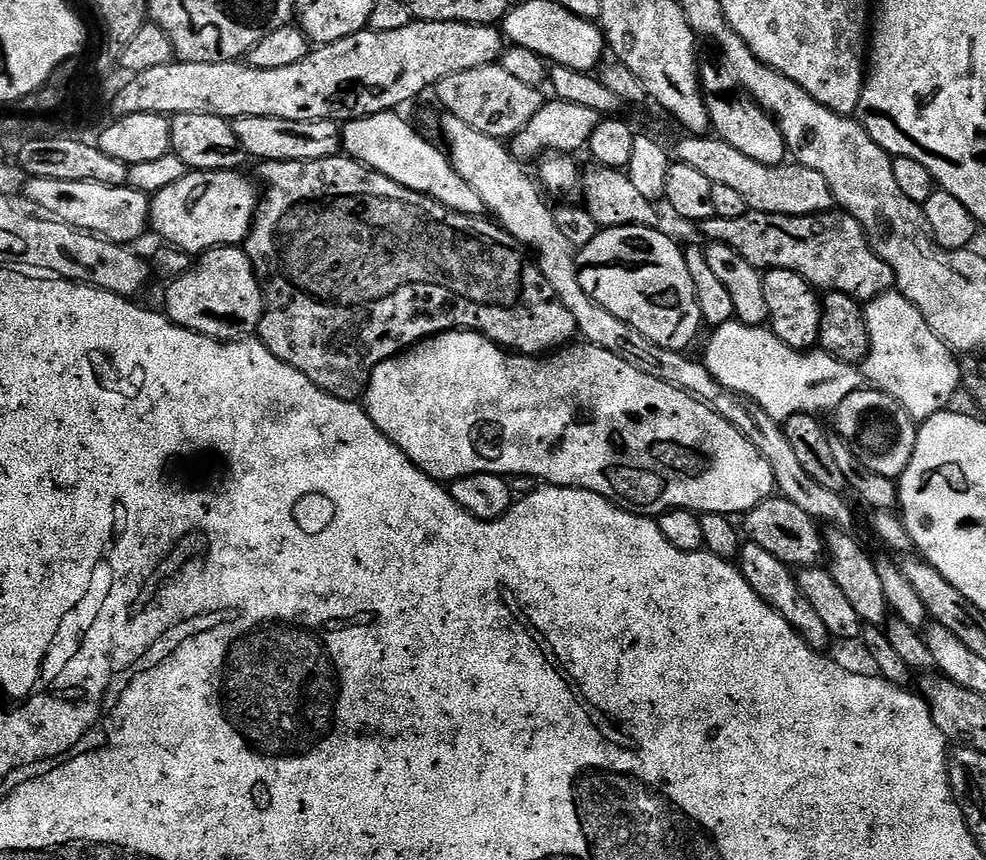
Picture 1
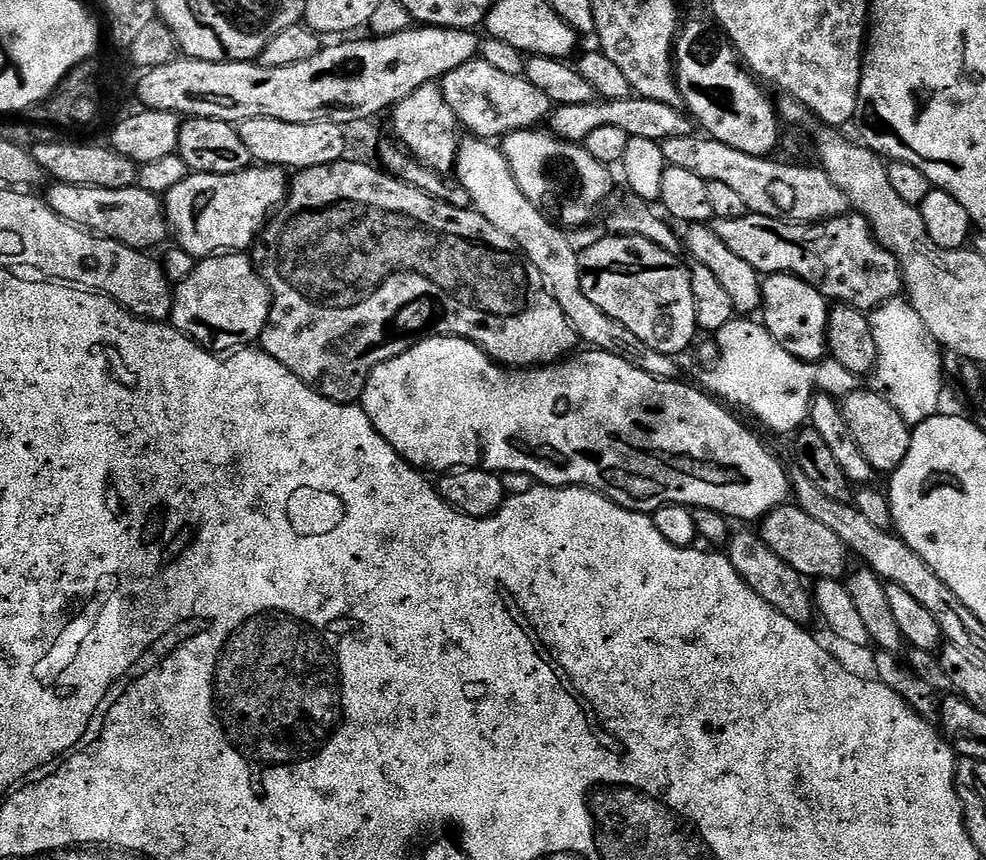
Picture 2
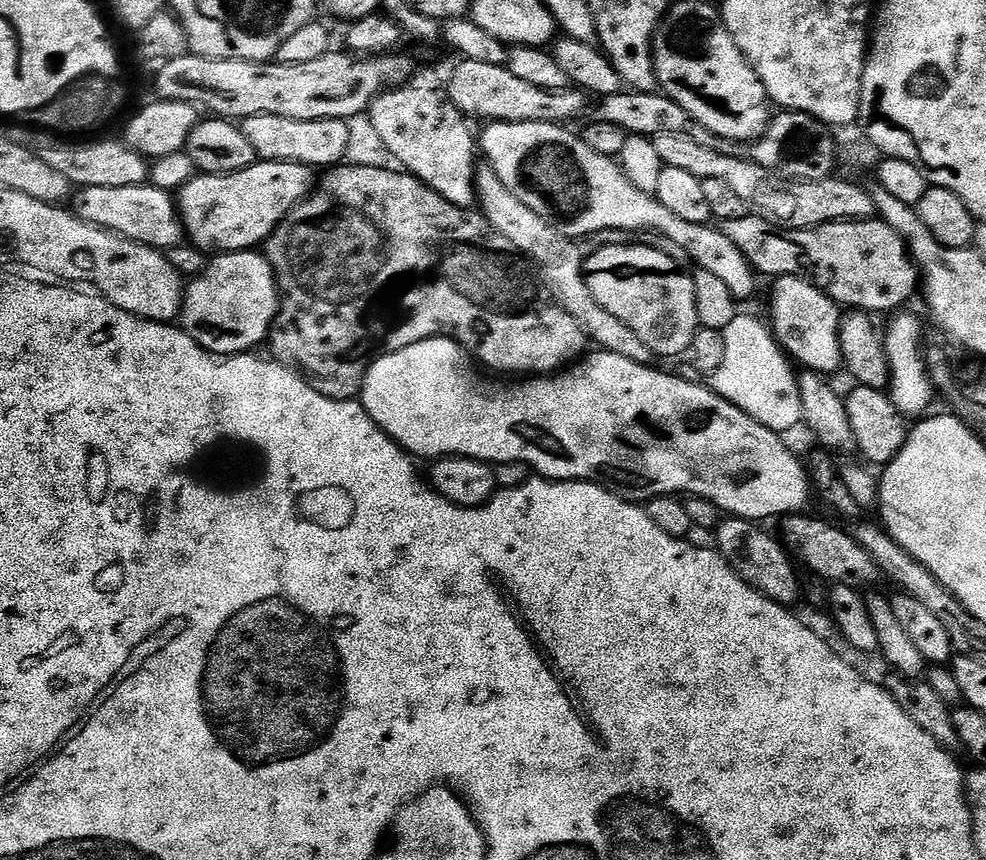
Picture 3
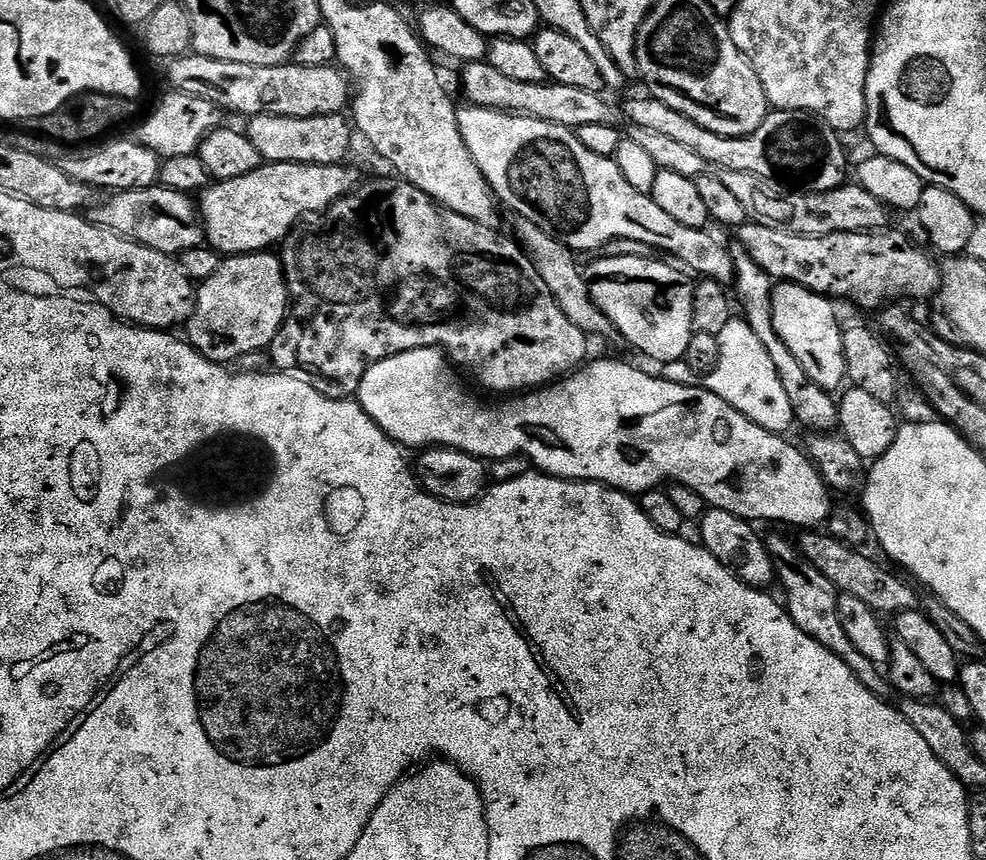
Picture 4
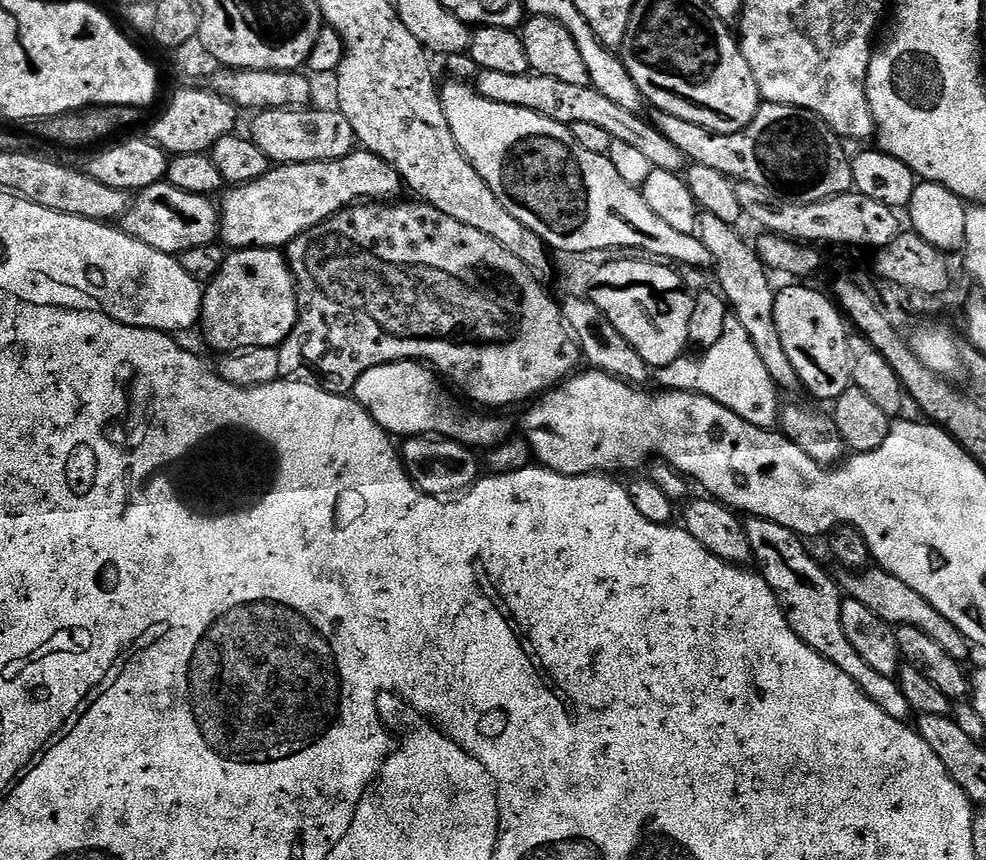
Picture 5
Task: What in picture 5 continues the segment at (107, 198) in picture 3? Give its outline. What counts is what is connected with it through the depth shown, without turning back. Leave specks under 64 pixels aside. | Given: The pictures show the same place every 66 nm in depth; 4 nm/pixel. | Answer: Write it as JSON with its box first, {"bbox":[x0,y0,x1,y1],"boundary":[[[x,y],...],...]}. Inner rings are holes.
{"bbox":[118,182,221,257],"boundary":[[[166,182],[143,188],[131,197],[124,215],[118,221],[120,231],[130,238],[138,238],[138,242],[146,242],[146,246],[154,246],[154,250],[162,250],[162,254],[179,257],[181,252],[194,250],[194,246],[206,246],[217,243],[220,235],[221,213],[212,205],[213,201],[206,196],[186,194],[186,190],[178,190]]]}

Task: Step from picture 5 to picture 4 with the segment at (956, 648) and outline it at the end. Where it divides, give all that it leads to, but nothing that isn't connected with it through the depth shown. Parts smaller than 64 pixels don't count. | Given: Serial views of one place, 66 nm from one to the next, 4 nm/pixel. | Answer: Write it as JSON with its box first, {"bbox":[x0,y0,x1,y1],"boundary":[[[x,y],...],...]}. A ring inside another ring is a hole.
{"bbox":[798,530,917,618],"boundary":[[[808,530],[801,536],[804,537],[798,540],[800,551],[815,568],[822,570],[822,574],[826,574],[826,578],[830,578],[837,593],[854,594],[854,598],[866,602],[866,606],[870,606],[875,612],[888,618],[895,617],[897,612],[911,612],[917,607],[915,592],[917,589],[907,579],[899,580],[895,576],[897,575],[895,571],[892,573],[879,568],[870,557],[863,556],[865,554],[863,551],[850,548],[841,540],[836,540],[820,530]]]}

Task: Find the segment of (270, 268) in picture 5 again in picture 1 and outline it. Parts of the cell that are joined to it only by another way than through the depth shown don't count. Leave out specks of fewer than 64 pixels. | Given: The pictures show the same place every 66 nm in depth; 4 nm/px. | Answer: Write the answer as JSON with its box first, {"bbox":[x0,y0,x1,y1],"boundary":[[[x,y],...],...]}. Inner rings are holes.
{"bbox":[164,247,264,342],"boundary":[[[243,247],[211,248],[208,252],[199,253],[192,267],[186,270],[186,274],[171,281],[167,288],[168,293],[164,296],[164,304],[168,307],[166,315],[178,326],[221,342],[251,337],[259,329],[260,319],[264,313],[264,291],[256,280],[252,263],[244,253]]]}

